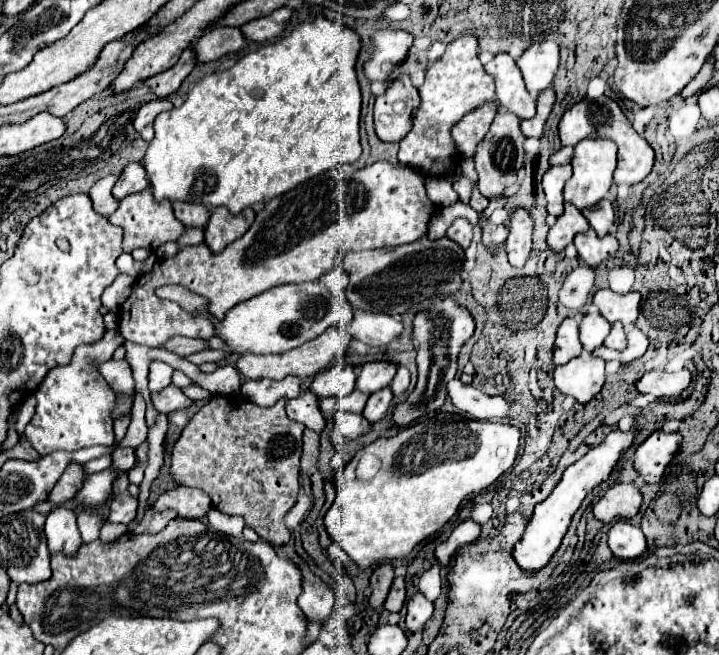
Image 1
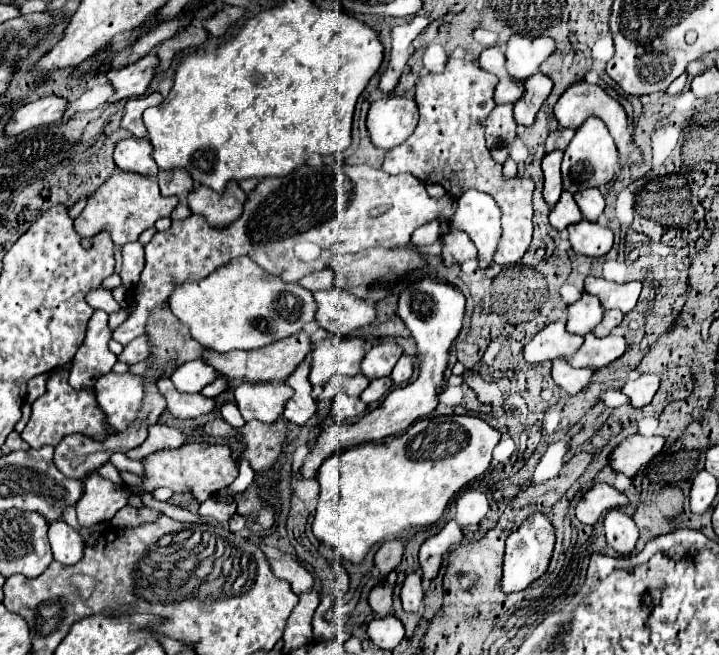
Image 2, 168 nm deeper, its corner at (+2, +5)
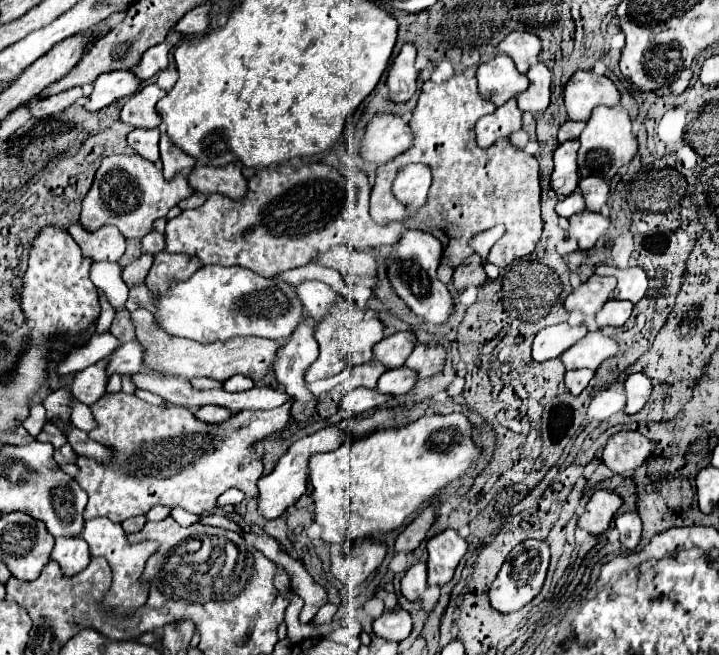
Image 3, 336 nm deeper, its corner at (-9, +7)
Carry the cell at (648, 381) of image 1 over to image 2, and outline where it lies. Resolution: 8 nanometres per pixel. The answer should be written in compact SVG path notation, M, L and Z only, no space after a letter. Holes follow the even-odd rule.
M646 373L646 375L640 375L640 377L632 379L632 381L628 381L622 387L622 393L630 399L632 407L640 409L640 407L646 407L652 401L654 393L658 391L658 383L660 383L658 375Z

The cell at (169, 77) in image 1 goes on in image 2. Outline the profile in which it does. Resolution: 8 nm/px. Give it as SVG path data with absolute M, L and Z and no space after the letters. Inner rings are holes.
M148 53L144 59L138 59L136 63L126 65L124 69L110 69L106 73L110 85L114 87L114 95L110 97L110 101L144 95L152 77L156 75L156 67L152 67L156 63L158 57L154 53Z

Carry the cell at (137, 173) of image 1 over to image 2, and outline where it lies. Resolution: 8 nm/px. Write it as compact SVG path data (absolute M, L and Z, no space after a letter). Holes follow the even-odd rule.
M122 139L116 143L114 161L122 171L134 171L140 175L156 175L158 167L152 159L150 139Z

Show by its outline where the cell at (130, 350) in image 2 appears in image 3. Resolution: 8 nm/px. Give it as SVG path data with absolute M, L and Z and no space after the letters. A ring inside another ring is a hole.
M133 339L129 343L123 343L111 355L111 367L107 367L107 375L113 375L113 373L119 373L119 375L141 373L141 371L145 371L143 357L145 357L145 351L143 351L143 345L139 341Z

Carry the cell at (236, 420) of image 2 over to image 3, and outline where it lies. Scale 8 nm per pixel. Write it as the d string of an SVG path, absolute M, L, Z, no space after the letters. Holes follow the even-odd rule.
M233 487L233 489L227 489L225 493L221 493L219 495L219 499L217 499L217 507L221 509L221 507L225 507L225 505L239 505L241 501L245 499L245 493L241 491L241 489L237 489L237 487Z

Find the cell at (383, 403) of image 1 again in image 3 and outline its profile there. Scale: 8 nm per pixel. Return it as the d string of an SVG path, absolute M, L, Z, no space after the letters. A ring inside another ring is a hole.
M407 367L389 369L379 377L377 391L385 395L401 395L411 391L415 381L417 381L417 373L413 369L407 369Z

